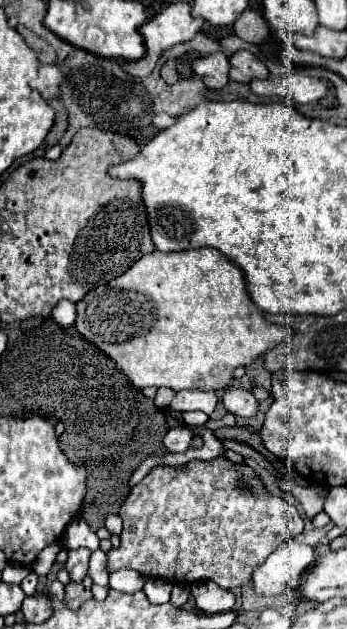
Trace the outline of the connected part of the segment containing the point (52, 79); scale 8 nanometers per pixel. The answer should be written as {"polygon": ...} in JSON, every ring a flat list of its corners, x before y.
{"polygon":[[42,65,38,79,34,79,30,85,38,89,44,99,52,99,54,95,60,93,60,81,62,81,62,73,56,65]]}

